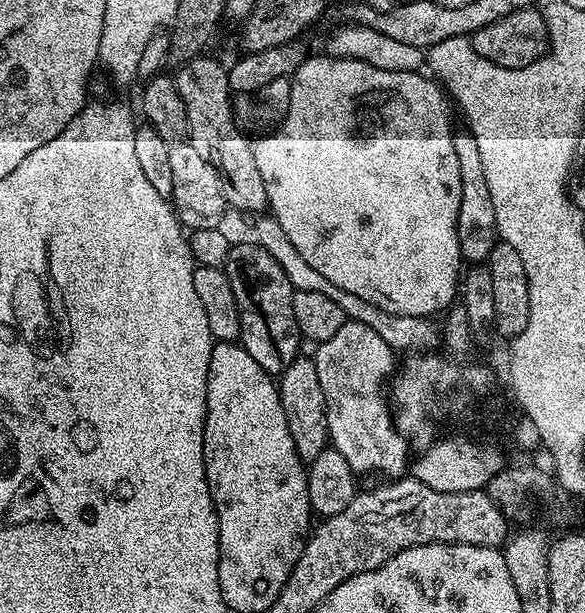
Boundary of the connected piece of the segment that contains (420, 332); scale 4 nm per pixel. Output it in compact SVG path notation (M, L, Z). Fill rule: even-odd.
M260 216L255 219L255 222L255 241L263 250L270 252L270 256L274 256L274 260L278 260L278 264L284 269L286 276L290 280L293 291L322 292L322 296L330 296L330 300L334 300L334 304L338 304L338 308L342 308L347 321L366 324L366 328L378 332L378 336L382 336L382 340L386 340L386 344L390 344L390 348L397 352L403 352L403 350L412 350L408 352L428 352L431 351L428 349L435 342L438 342L438 326L437 323L435 326L435 321L432 318L398 316L378 308L378 304L366 304L366 300L362 300L359 296L354 296L343 288L330 284L330 280L326 280L326 276L322 276L315 268L310 268L310 264L306 264L306 260L302 260L298 248L294 248L294 244L290 244L286 232L282 232L282 224L278 224L276 218Z

